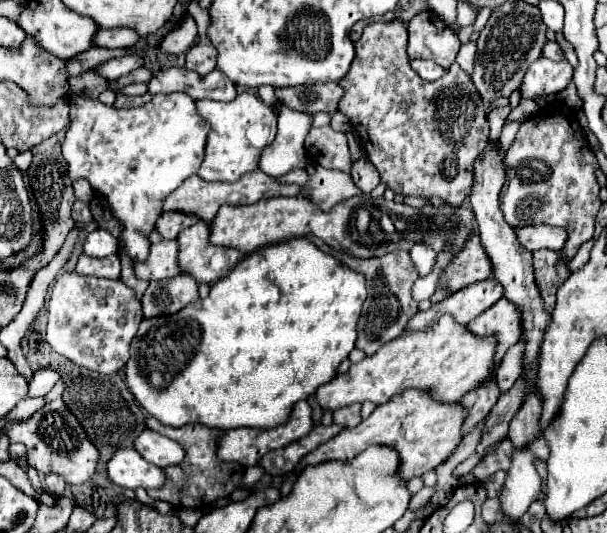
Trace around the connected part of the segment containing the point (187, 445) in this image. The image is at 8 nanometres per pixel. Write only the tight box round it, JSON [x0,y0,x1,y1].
[146,417,244,509]

